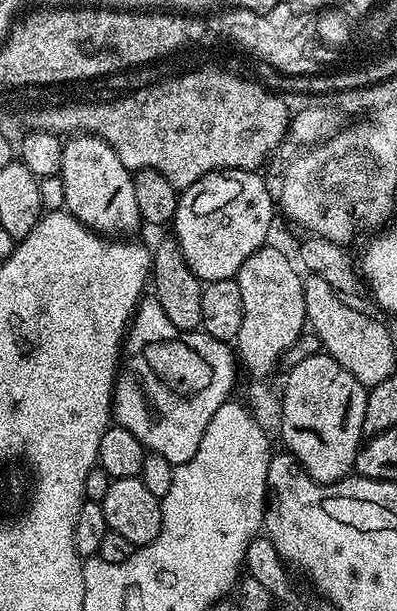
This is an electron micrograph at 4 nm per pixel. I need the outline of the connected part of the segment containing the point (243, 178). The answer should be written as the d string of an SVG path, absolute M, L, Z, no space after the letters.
M219 168L211 174L203 174L192 186L178 195L177 209L171 221L172 235L185 256L189 268L205 284L216 280L232 280L239 266L255 254L255 250L266 247L269 231L273 228L275 196L269 193L265 180L256 171L247 168Z

